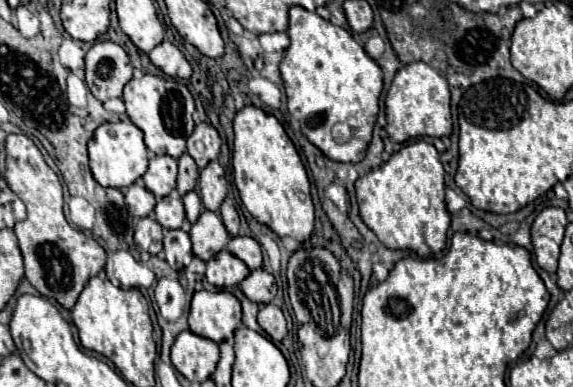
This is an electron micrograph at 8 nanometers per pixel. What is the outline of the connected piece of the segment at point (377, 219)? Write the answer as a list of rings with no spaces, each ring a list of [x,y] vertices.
[[[416,141],[394,153],[382,167],[366,173],[356,181],[356,195],[362,221],[378,235],[388,249],[412,249],[420,257],[430,257],[446,247],[446,231],[450,227],[450,213],[444,201],[444,167],[438,151],[428,141]]]

